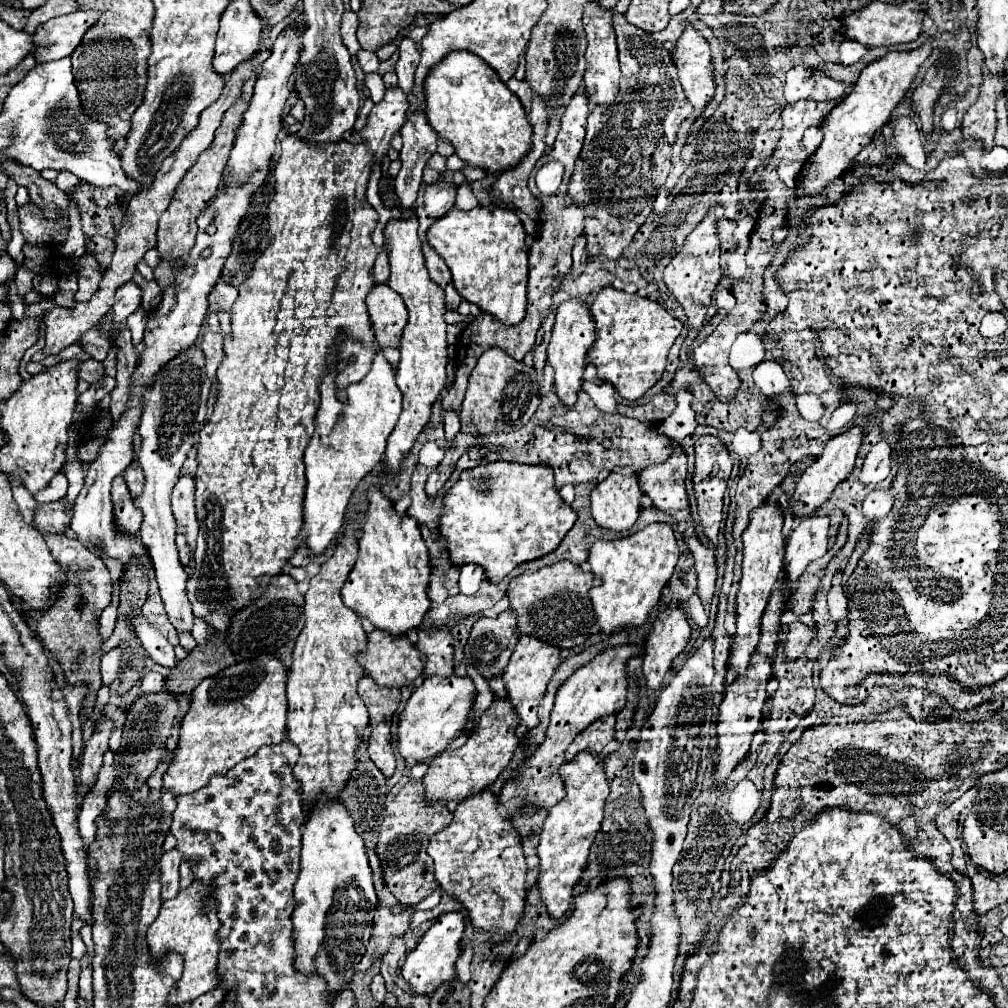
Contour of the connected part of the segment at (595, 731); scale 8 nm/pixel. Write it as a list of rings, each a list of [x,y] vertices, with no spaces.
[[[594,722],[592,726],[588,726],[584,732],[580,732],[580,736],[576,736],[576,740],[568,746],[566,750],[566,760],[572,760],[578,752],[588,750],[596,756],[602,754],[604,746],[614,738],[612,726],[608,726],[608,722]]]

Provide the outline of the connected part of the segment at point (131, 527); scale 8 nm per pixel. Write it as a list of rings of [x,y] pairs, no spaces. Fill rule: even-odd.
[[[116,476],[116,490],[114,490],[114,506],[116,506],[116,524],[122,530],[136,534],[142,524],[142,516],[134,504],[134,498],[128,492],[124,476]]]

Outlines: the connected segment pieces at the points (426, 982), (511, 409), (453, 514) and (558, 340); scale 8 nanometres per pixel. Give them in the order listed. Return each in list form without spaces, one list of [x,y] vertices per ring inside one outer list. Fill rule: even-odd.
[[[448,912],[442,914],[426,932],[424,936],[418,940],[416,948],[408,952],[402,968],[400,968],[400,976],[406,980],[406,984],[410,984],[414,994],[432,994],[442,982],[452,980],[454,978],[454,964],[460,956],[460,948],[458,942],[462,938],[464,932],[464,918],[458,912]]]
[[[500,348],[486,350],[480,358],[476,368],[470,374],[466,398],[460,408],[460,430],[486,436],[490,432],[512,432],[522,428],[538,408],[538,382],[536,370],[526,366],[524,362],[512,360]]]
[[[490,462],[464,470],[458,482],[444,494],[438,536],[446,542],[452,564],[464,566],[474,562],[484,568],[492,584],[498,584],[518,564],[552,552],[574,522],[576,512],[564,504],[554,488],[550,466]]]
[[[568,300],[562,302],[556,310],[556,322],[552,328],[552,340],[546,350],[548,364],[554,368],[554,384],[556,384],[556,396],[572,408],[578,400],[578,392],[582,386],[582,372],[584,372],[584,360],[586,352],[596,340],[594,334],[594,320],[590,316],[590,310],[584,300]]]

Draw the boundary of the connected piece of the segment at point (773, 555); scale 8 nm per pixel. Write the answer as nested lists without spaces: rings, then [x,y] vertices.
[[[762,504],[750,514],[750,526],[744,530],[744,560],[742,560],[742,578],[736,594],[736,634],[728,660],[728,670],[738,678],[746,674],[750,654],[754,652],[760,638],[760,618],[768,604],[768,596],[778,584],[782,574],[782,556],[784,556],[784,538],[782,538],[784,516],[778,504]]]

